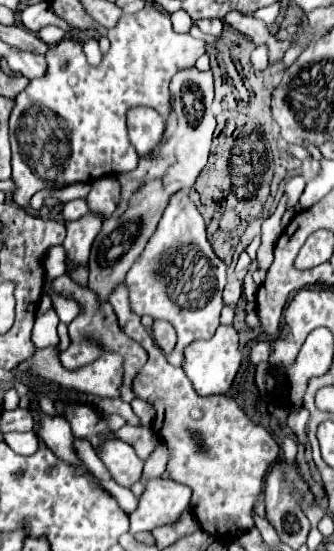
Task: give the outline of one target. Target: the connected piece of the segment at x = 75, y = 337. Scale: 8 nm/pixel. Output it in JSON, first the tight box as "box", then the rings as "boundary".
{"box":[49,274,148,403],"boundary":[[[67,274],[57,277],[50,288],[49,294],[52,291],[56,293],[62,293],[62,295],[68,295],[78,299],[80,305],[84,307],[84,315],[80,315],[80,319],[74,319],[70,325],[68,325],[68,331],[70,331],[70,347],[60,353],[60,363],[66,369],[78,369],[82,365],[88,365],[92,361],[96,361],[102,351],[108,351],[108,353],[118,353],[122,359],[124,359],[124,377],[122,377],[122,385],[120,385],[120,399],[130,403],[134,399],[132,395],[132,379],[136,377],[136,373],[140,371],[140,367],[146,363],[148,355],[146,351],[132,339],[128,339],[128,335],[124,335],[124,331],[120,331],[118,327],[118,319],[116,319],[116,313],[112,309],[110,303],[96,303],[96,295],[88,289],[88,287],[82,287],[71,280]]]}

